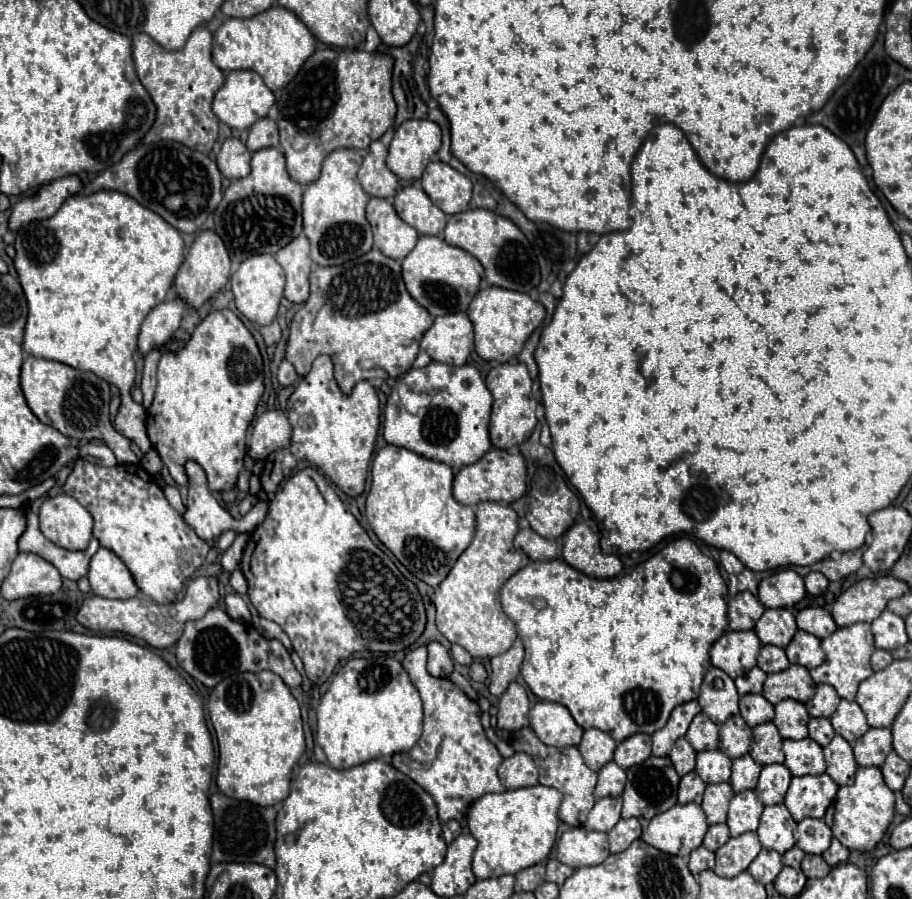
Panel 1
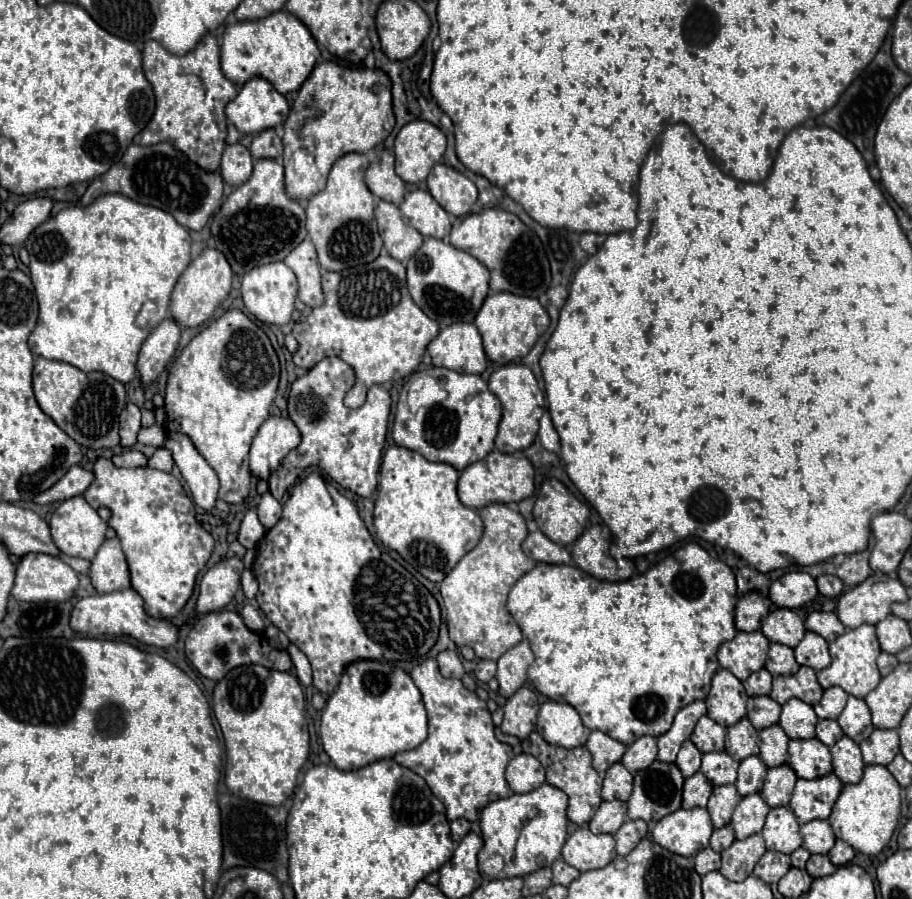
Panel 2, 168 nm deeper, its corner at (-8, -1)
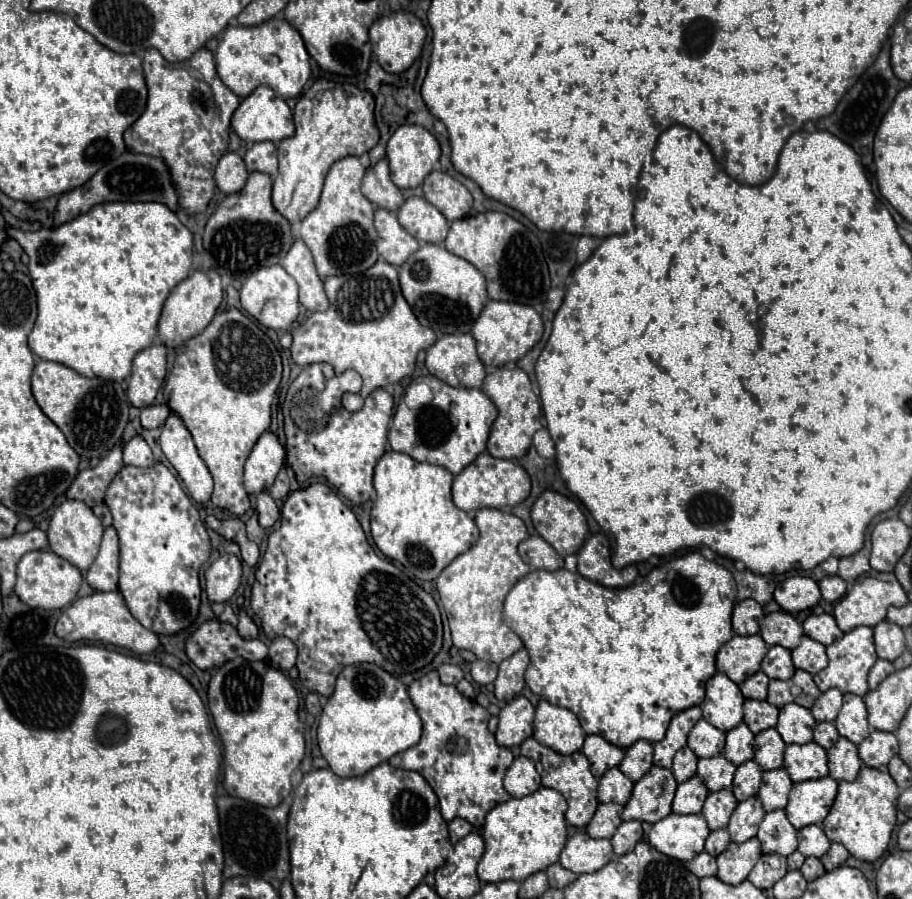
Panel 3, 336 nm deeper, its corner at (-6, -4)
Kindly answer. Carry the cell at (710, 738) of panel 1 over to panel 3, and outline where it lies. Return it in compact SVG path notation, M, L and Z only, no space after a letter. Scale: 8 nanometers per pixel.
M699 719L695 727L689 733L689 743L691 751L697 757L713 757L723 751L725 745L725 733L707 723L705 719Z

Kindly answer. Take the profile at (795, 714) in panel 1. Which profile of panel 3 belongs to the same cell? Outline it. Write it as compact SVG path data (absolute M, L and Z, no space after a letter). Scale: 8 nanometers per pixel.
M789 703L785 707L781 707L779 713L779 723L777 723L777 731L781 735L781 739L785 743L809 743L813 741L813 729L815 729L815 719L811 715L809 709L797 705L797 703Z

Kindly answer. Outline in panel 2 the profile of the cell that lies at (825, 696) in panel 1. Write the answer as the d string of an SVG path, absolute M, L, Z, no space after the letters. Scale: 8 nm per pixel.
M831 686L823 692L823 698L813 706L819 718L837 718L847 702L847 694L839 686Z

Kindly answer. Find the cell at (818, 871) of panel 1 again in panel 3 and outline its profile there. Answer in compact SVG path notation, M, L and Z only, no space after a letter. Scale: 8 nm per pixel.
M807 857L805 863L803 863L803 867L801 867L799 871L803 873L803 877L805 877L807 881L813 881L813 879L817 879L817 877L821 877L821 875L825 873L823 863L821 863L817 857Z

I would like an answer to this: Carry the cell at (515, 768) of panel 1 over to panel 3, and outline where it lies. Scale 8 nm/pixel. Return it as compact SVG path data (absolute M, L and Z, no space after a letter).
M517 757L505 773L505 789L511 797L527 797L541 787L539 773L527 757Z

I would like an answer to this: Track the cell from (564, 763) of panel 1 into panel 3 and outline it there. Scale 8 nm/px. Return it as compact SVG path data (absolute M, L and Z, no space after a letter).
M533 737L523 741L521 755L527 755L529 759L533 759L533 763L537 767L537 773L541 775L541 785L543 787L555 789L567 799L567 805L569 805L569 809L565 813L567 823L573 825L573 827L579 827L579 829L585 827L591 821L591 817L593 817L593 813L599 805L599 801L597 801L597 779L593 777L593 773L589 769L587 757L581 751L571 753L571 755L559 755L559 753L551 751L549 747L543 747L541 743L537 743Z

